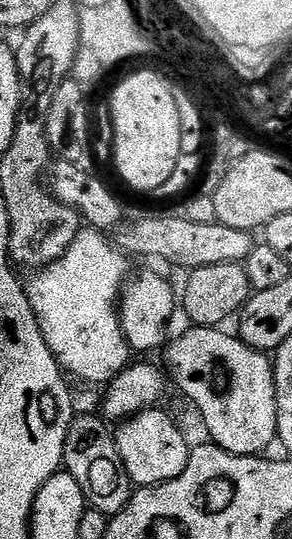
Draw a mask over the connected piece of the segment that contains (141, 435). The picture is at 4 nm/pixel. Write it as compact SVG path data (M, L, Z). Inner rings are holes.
M162 408L144 409L136 417L131 417L128 421L122 422L115 433L115 442L119 448L119 454L123 460L123 466L127 472L127 477L131 480L132 486L146 487L149 485L160 485L169 479L177 479L181 471L191 458L192 446L187 445L187 437L175 426L175 421L167 413L162 413Z

